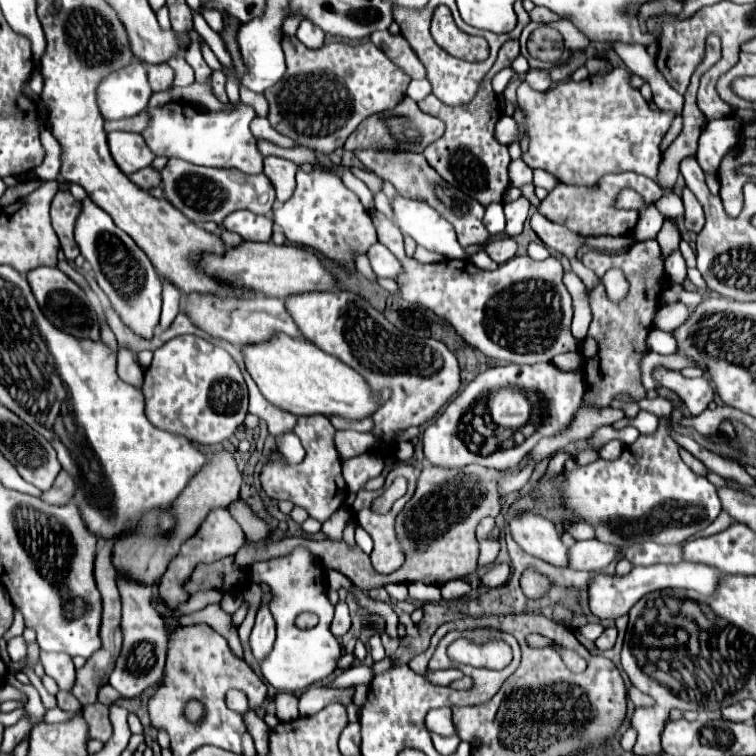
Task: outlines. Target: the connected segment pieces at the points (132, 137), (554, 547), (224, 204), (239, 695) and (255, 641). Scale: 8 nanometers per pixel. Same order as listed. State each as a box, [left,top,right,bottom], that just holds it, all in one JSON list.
[[107,132,155,176],[509,510,567,566],[163,158,275,224],[225,690,249,714],[251,606,275,662]]

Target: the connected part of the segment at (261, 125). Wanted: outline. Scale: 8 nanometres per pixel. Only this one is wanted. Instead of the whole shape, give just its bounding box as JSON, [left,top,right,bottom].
[250,116,295,148]

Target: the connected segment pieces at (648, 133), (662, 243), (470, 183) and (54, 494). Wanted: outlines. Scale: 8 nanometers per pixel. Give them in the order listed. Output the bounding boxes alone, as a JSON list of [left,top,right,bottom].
[[517,66,673,186],[657,220,681,260],[419,40,519,206],[41,470,75,504]]

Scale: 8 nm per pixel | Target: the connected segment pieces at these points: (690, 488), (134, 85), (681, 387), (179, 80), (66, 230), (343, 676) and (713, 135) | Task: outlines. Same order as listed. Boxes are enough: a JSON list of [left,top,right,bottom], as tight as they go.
[[551,418,721,546],[97,62,151,120],[653,366,715,416],[171,54,193,86],[51,192,81,260],[323,666,371,688],[697,116,741,172]]

